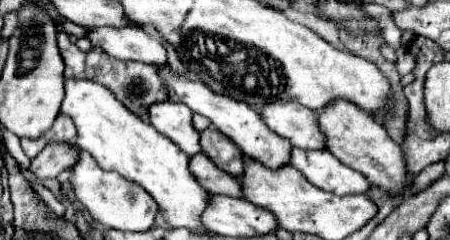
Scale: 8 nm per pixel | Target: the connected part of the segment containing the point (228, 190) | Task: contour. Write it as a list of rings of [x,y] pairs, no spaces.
[[[201,152],[189,158],[189,170],[191,174],[197,178],[197,182],[213,192],[213,194],[227,194],[227,196],[241,196],[241,188],[239,188],[239,178],[227,176],[223,170],[215,168],[215,164],[211,164],[211,160],[207,156],[203,156]]]

